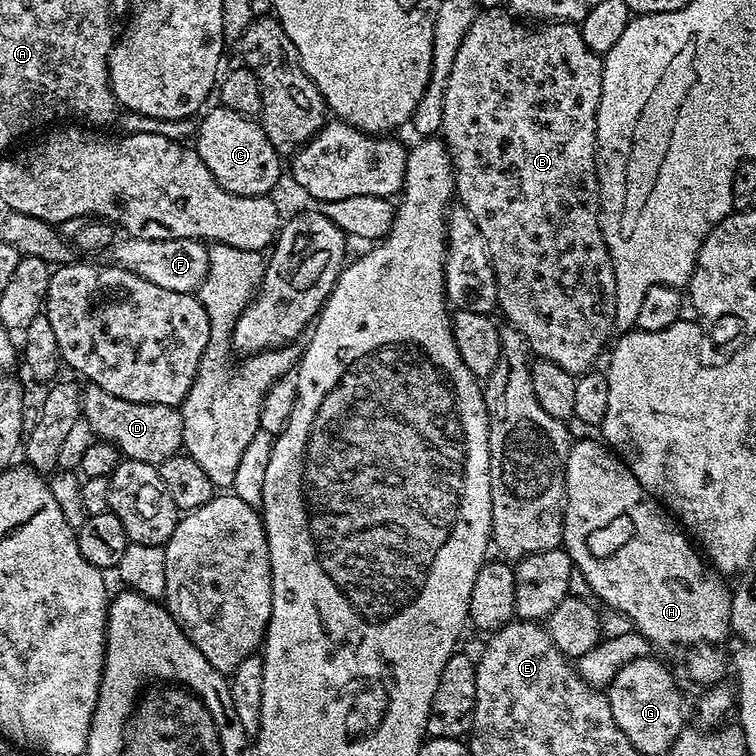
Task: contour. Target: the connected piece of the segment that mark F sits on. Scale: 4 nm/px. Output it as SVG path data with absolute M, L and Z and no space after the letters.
M125 235L108 248L106 256L117 268L130 270L130 274L138 274L138 278L146 278L146 282L162 286L162 290L195 293L202 286L208 273L208 249L202 240L190 238L151 240Z

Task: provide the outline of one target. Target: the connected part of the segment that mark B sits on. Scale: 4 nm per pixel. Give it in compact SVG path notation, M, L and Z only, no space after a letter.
M488 8L485 12L483 9L477 14L474 26L470 26L466 38L462 38L462 46L458 46L458 55L454 58L454 66L450 68L450 78L444 91L439 135L448 155L452 157L456 174L455 195L458 197L459 207L465 208L470 218L474 218L478 230L482 230L482 238L486 238L498 286L496 302L499 311L504 311L504 320L525 336L529 349L537 357L554 362L567 372L583 374L595 365L592 363L599 358L604 343L606 348L609 343L608 335L616 328L614 266L600 229L600 173L596 162L596 119L598 102L602 98L604 61L601 53L595 52L586 44L585 33L575 23L540 22L533 26L531 23L521 22L511 11L501 8Z

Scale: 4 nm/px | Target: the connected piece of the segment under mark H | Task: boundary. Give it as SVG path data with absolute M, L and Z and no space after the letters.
M580 440L577 444L575 441L569 447L562 505L562 544L574 568L585 576L591 595L609 604L613 613L628 617L631 627L644 635L656 650L671 644L719 645L720 640L729 639L732 593L729 585L724 585L725 577L706 567L705 557L668 509L648 493L607 444L596 440Z

